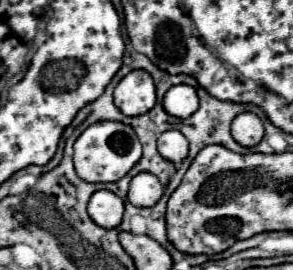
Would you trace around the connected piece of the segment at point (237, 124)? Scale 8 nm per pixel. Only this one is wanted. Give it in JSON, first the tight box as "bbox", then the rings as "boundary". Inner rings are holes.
{"bbox":[232,113,264,147],"boundary":[[[240,113],[234,117],[232,121],[232,137],[244,145],[244,147],[252,147],[256,143],[260,143],[264,135],[264,129],[262,129],[262,121],[254,115],[254,113]]]}

